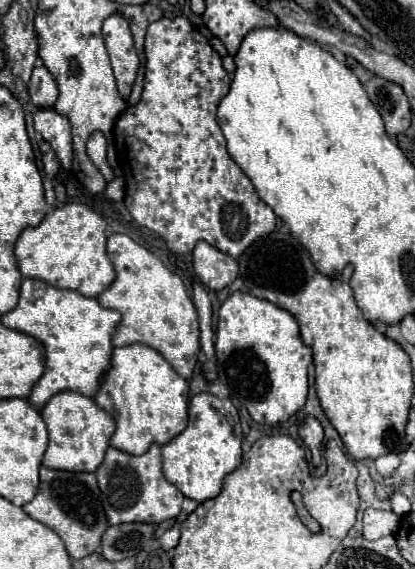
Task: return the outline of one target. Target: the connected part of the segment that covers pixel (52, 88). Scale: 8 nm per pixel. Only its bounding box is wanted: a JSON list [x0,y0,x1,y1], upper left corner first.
[27,66,59,106]

